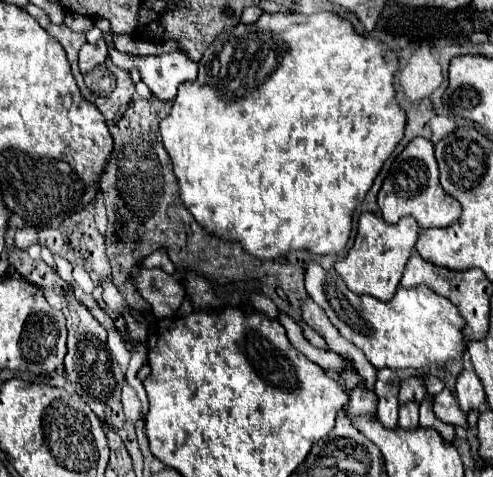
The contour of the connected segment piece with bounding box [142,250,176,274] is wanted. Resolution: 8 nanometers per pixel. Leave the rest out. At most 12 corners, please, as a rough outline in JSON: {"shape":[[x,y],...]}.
{"shape":[[156,250],[142,260],[144,268],[176,272],[164,250]]}

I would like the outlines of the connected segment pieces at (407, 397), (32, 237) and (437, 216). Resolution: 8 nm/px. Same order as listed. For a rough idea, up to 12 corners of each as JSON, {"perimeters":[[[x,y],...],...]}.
{"perimeters":[[[408,378],[400,384],[398,402],[422,402],[426,390],[420,378]],[[22,226],[14,236],[14,244],[26,250],[38,242],[38,230]],[[414,138],[378,192],[388,224],[454,224],[462,208],[438,182],[434,144]]]}

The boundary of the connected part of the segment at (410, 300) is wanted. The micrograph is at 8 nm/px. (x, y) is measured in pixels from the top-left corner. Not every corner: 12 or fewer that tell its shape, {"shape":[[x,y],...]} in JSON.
{"shape":[[306,266],[306,290],[376,370],[446,368],[466,320],[426,286],[354,294]]}

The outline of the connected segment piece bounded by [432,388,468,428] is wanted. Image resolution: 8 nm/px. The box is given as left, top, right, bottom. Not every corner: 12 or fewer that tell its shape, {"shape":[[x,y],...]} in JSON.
{"shape":[[448,388],[432,398],[432,412],[452,426],[468,426]]}

